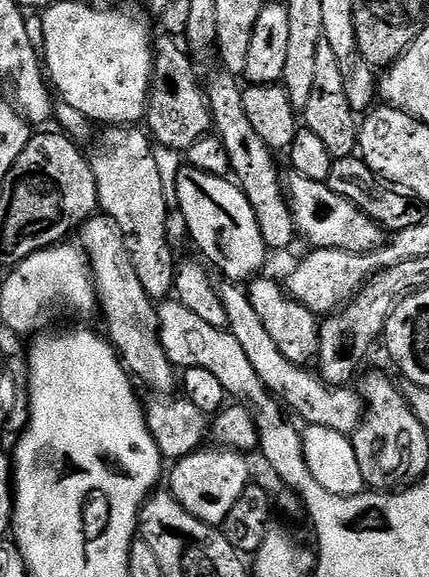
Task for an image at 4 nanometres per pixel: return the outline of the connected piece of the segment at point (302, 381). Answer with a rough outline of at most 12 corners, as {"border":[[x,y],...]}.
{"border":[[223,280],[227,329],[267,389],[307,426],[354,434],[362,397],[281,356],[242,285]]}

